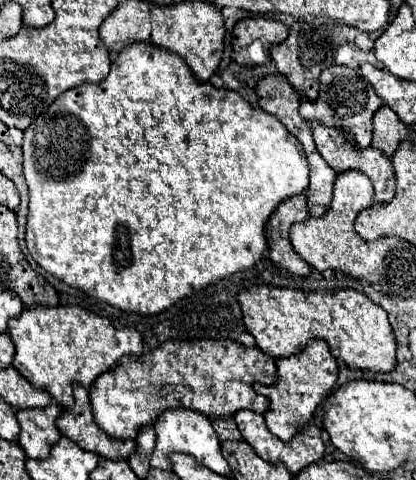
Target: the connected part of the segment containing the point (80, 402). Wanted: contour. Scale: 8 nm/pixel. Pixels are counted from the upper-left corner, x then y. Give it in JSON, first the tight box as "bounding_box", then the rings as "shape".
{"bounding_box":[56,383,136,461],"shape":[[[74,383],[72,409],[64,409],[64,413],[56,419],[56,427],[60,429],[62,435],[70,437],[80,449],[94,451],[104,459],[114,459],[114,461],[128,459],[130,453],[134,453],[136,449],[136,441],[110,437],[96,425],[92,417],[88,391],[80,383]]]}

